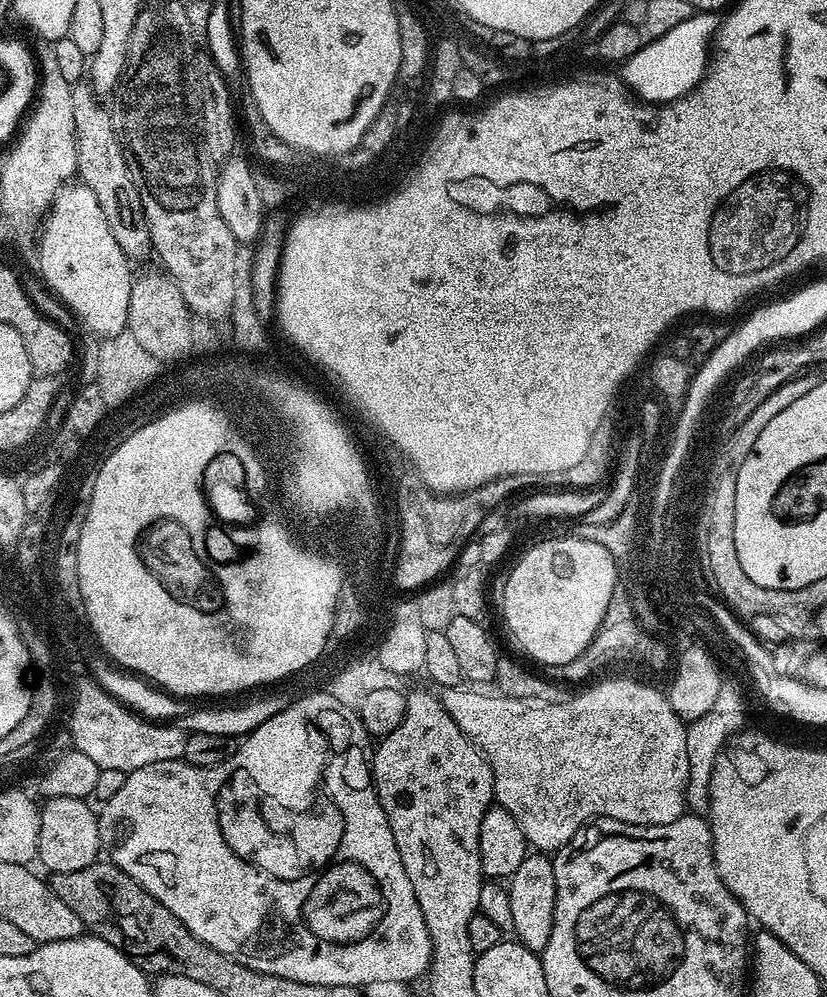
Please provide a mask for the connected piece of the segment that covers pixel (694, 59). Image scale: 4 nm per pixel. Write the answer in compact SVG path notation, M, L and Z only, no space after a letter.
M696 12L682 22L681 25L674 26L669 33L660 35L653 41L641 45L641 48L623 61L621 65L621 81L639 98L647 103L667 103L677 100L686 93L692 91L704 77L707 66L710 62L712 43L717 30L719 29L719 17L712 12Z

